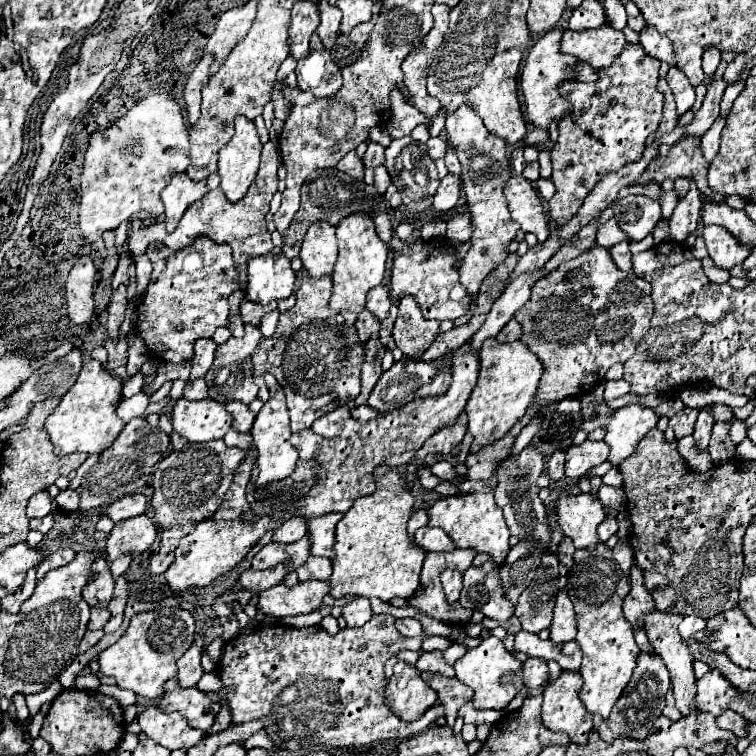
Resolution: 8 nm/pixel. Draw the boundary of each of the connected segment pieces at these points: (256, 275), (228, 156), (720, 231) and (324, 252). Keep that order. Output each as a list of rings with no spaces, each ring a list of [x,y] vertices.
[[[273,248],[267,256],[257,256],[247,262],[245,296],[261,306],[273,300],[287,300],[295,288],[295,270],[281,248]]]
[[[237,116],[235,136],[219,152],[221,188],[229,202],[239,202],[255,180],[261,148],[255,124],[245,116]]]
[[[705,226],[703,238],[709,250],[709,256],[719,268],[733,268],[743,264],[743,260],[751,254],[753,246],[741,244],[729,230],[721,226]]]
[[[315,222],[309,226],[301,246],[301,260],[311,278],[331,276],[337,260],[337,238],[331,224]]]

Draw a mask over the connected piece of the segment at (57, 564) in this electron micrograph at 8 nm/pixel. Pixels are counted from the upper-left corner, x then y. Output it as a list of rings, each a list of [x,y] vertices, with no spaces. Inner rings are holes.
[[[69,548],[59,550],[59,552],[47,556],[47,558],[43,560],[43,564],[39,564],[39,568],[37,568],[37,580],[43,580],[45,574],[47,574],[49,570],[53,570],[53,568],[61,568],[61,566],[69,564],[73,558],[75,558],[75,552],[69,550]]]

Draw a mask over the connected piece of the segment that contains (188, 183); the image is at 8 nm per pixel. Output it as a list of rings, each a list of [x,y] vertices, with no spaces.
[[[173,172],[169,184],[161,192],[161,200],[165,204],[165,226],[167,232],[173,232],[183,216],[183,212],[203,198],[207,194],[207,184],[203,182],[193,182],[187,174],[183,172]]]

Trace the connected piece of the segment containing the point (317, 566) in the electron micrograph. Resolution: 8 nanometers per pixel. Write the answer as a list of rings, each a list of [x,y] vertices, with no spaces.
[[[309,556],[307,564],[303,564],[303,568],[299,568],[297,574],[299,574],[299,580],[305,582],[305,580],[329,580],[331,572],[333,572],[331,560]]]

